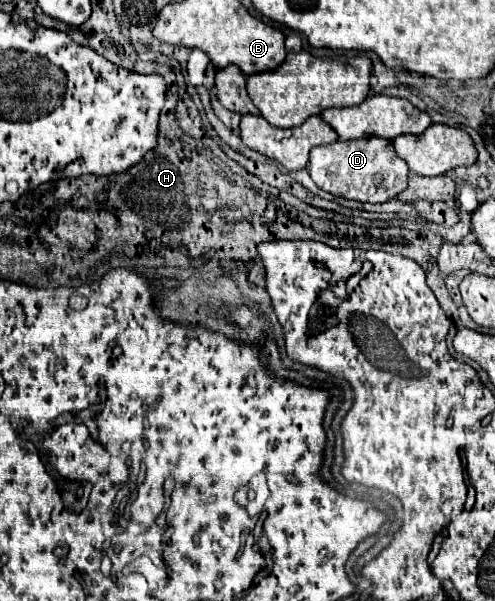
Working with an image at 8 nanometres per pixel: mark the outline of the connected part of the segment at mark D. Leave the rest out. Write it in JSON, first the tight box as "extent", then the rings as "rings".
{"extent":[310,136,408,204],"rings":[[[378,136],[358,140],[338,140],[332,144],[316,146],[310,150],[310,176],[318,188],[334,194],[336,198],[360,200],[370,204],[384,204],[396,198],[408,186],[408,164],[396,156],[392,140]]]}

